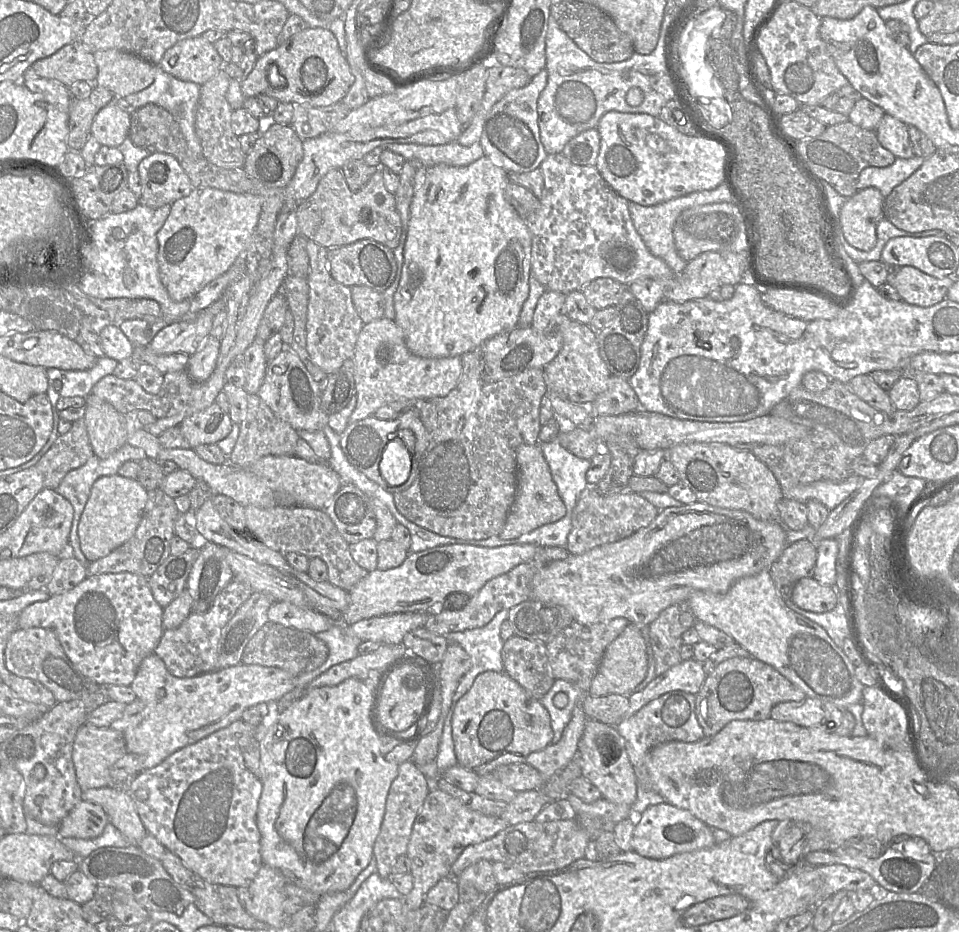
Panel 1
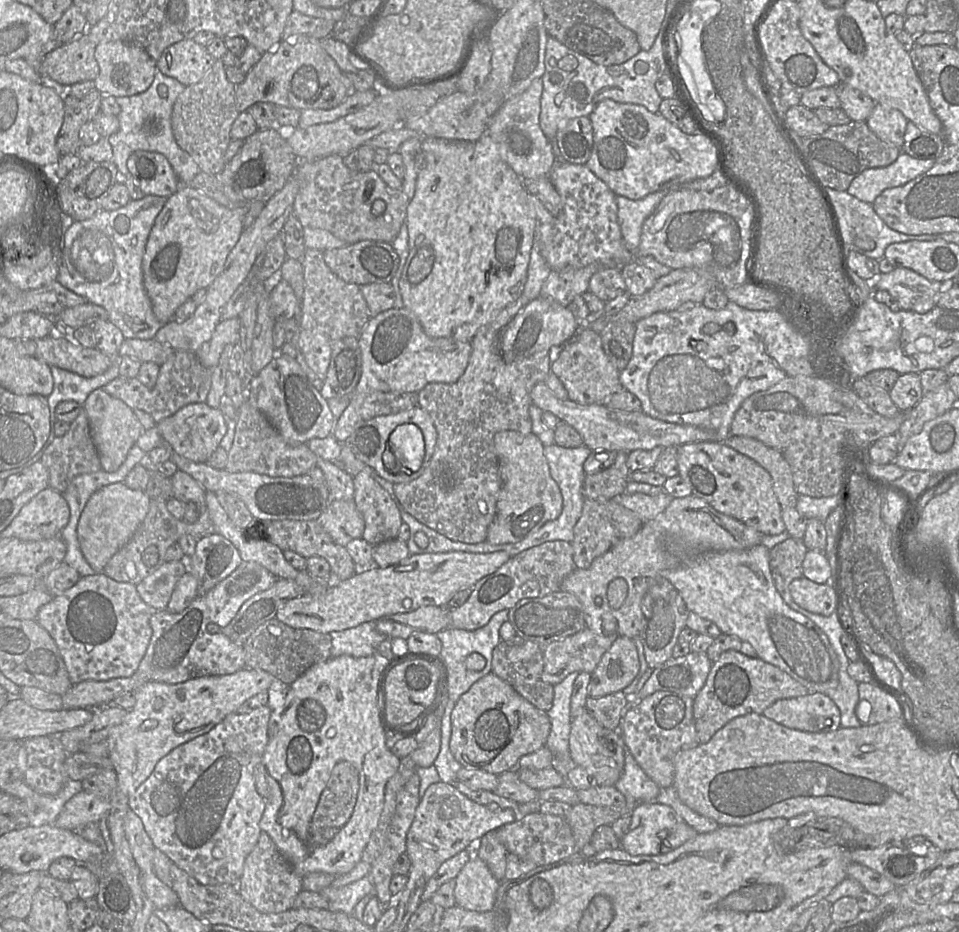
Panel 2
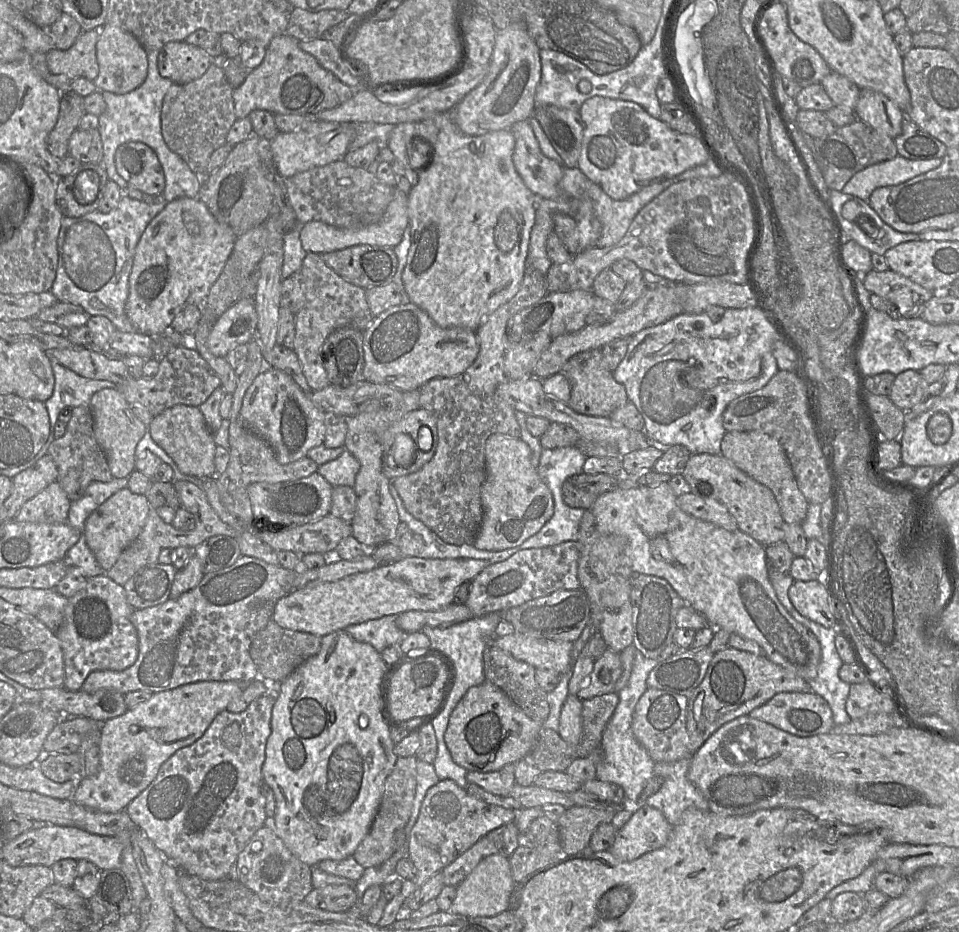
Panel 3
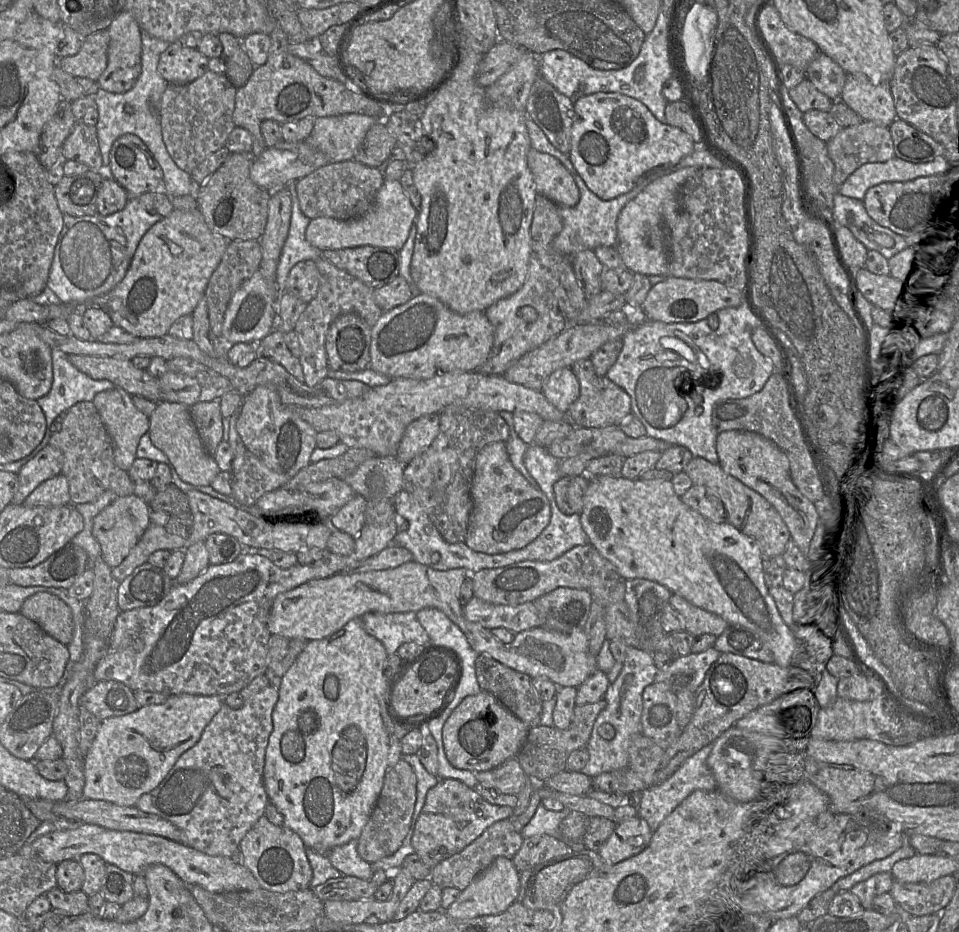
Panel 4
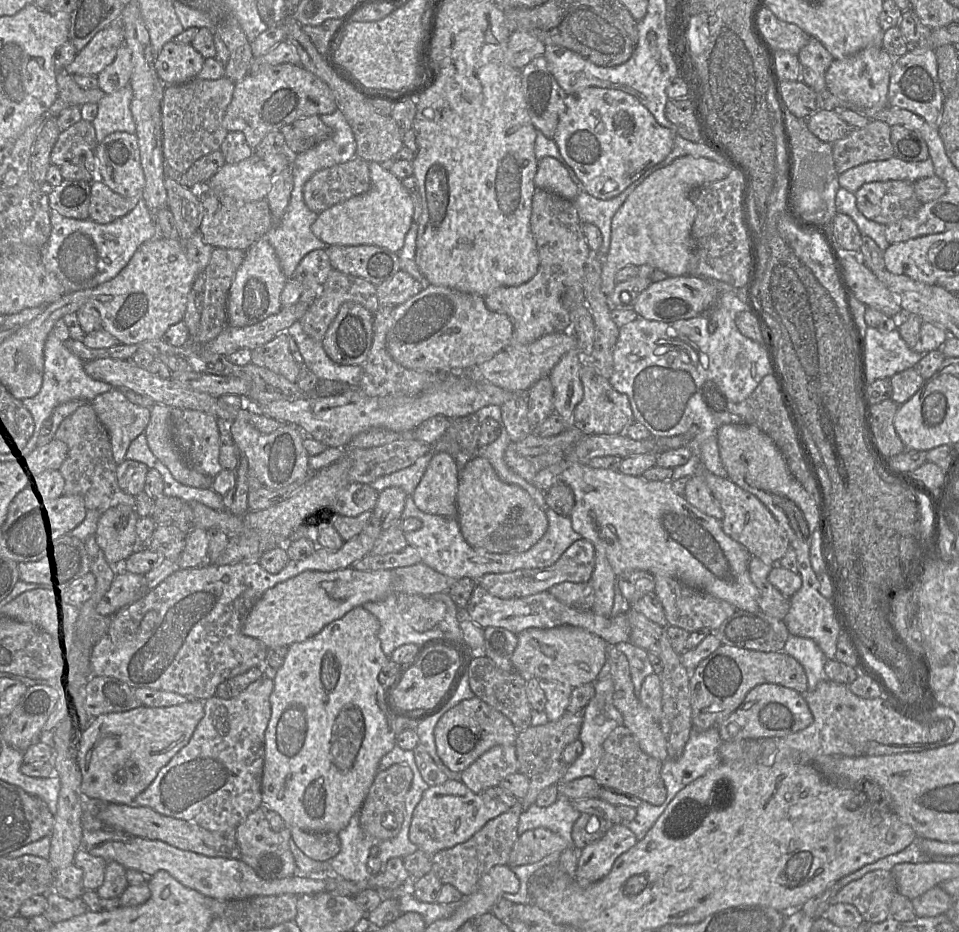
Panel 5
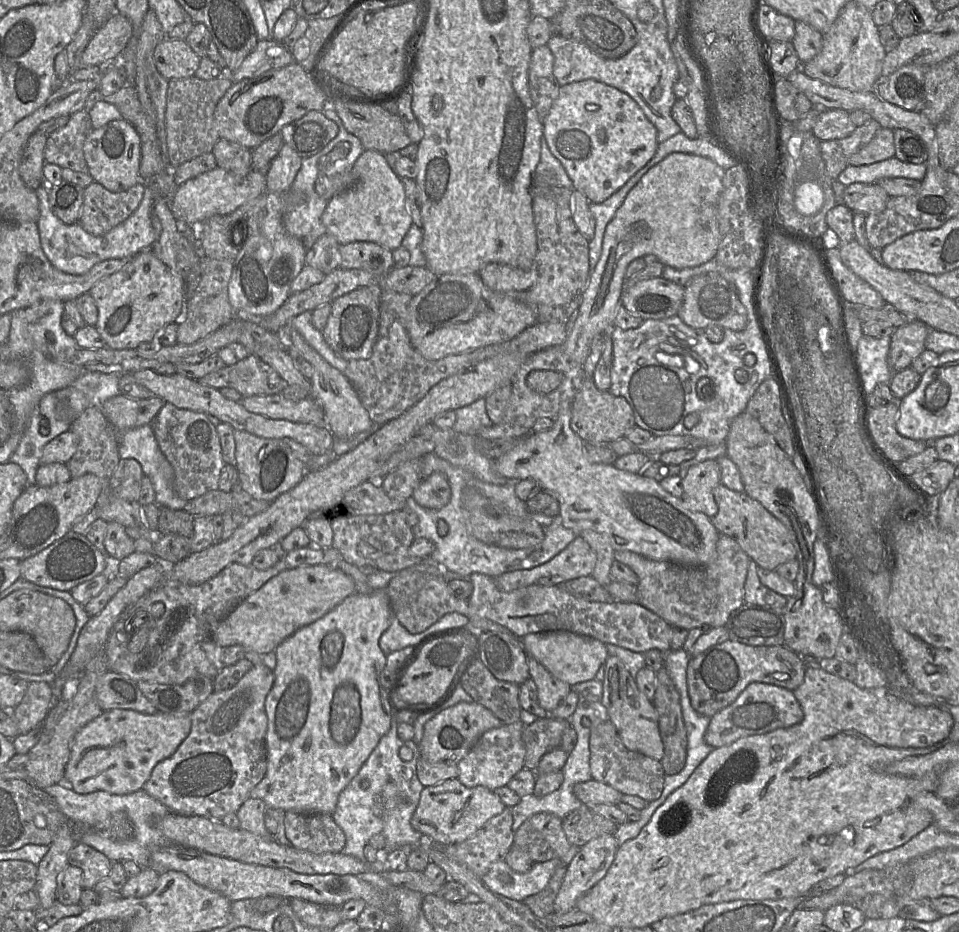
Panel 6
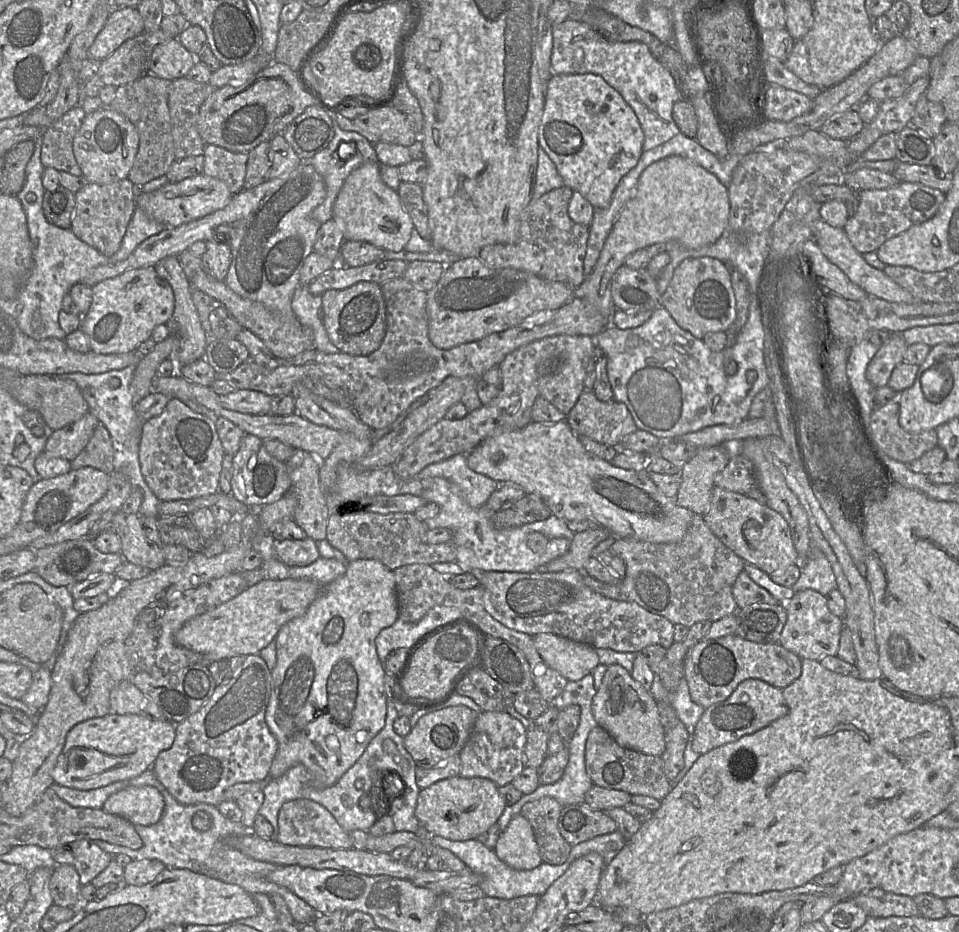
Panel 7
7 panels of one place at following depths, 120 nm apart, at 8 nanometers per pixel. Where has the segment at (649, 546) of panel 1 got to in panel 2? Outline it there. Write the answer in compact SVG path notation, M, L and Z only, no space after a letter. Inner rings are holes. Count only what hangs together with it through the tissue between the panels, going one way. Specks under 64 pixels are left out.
M689 495L689 496L686 496L686 497L683 497L683 498L673 498L671 503L668 505L668 507L662 513L660 513L655 519L645 522L642 525L642 527L640 528L640 530L633 537L625 539L625 540L617 543L611 549L609 549L606 553L595 558L594 561L591 563L591 565L588 568L586 568L586 569L577 569L577 568L574 569L563 580L563 582L560 586L560 590L572 593L579 599L579 601L581 602L581 604L583 606L586 627L589 628L590 630L592 630L593 632L595 632L597 634L603 634L603 635L613 634L613 633L606 633L604 628L603 628L603 614L610 614L616 619L616 623L617 623L616 633L617 633L617 635L618 636L626 636L628 638L634 639L635 637L637 637L639 635L639 633L640 633L640 631L641 631L641 629L643 628L643 625L644 625L644 614L643 614L642 608L641 608L641 603L642 603L643 597L645 596L645 594L648 592L648 590L652 586L657 584L662 579L662 577L660 576L661 571L677 568L677 567L681 566L685 561L689 561L693 557L700 555L700 554L703 554L703 553L706 553L708 551L729 551L729 550L749 549L751 547L754 547L756 545L761 544L761 540L762 540L763 536L764 535L762 533L755 530L754 528L744 524L743 522L741 522L739 520L736 520L736 519L734 519L734 518L732 518L728 515L725 515L723 513L718 512L713 507L711 507L706 501L704 501L700 498L697 498L693 495ZM672 540L675 541L676 545L677 545L674 550L672 550L668 546L669 542L672 541ZM617 578L622 578L627 582L628 592L627 592L627 597L626 597L624 603L621 605L621 607L619 607L618 609L613 609L613 608L610 607L608 599L607 599L607 589L608 589L609 583L612 580L617 579Z

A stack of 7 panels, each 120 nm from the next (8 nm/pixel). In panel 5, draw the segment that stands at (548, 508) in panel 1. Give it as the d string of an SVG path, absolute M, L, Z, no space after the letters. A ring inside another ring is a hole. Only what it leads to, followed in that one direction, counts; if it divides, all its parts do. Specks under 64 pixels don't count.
M479 456L471 459L460 471L457 520L469 545L497 554L520 553L530 549L548 528L545 512L527 491L501 480L490 462Z

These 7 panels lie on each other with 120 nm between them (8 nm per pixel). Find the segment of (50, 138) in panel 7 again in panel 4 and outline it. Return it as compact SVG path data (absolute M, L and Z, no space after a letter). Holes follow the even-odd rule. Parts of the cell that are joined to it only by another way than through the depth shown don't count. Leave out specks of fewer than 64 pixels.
M77 121L63 143L62 154L66 160L76 160L86 164L90 170L99 171L102 156L96 127Z

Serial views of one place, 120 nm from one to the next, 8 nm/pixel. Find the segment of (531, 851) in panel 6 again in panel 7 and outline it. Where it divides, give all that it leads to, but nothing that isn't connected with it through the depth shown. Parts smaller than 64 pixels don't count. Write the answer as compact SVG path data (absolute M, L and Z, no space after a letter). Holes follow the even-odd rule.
M551 797L526 803L521 814L529 821L543 862L563 864L569 857L572 846L558 829L562 805Z

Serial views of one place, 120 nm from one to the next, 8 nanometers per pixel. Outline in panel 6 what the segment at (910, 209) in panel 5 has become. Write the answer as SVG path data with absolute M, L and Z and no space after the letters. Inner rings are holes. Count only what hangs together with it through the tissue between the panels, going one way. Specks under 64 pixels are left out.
M853 183L845 188L844 205L853 212L865 215L886 208L890 196L878 183Z

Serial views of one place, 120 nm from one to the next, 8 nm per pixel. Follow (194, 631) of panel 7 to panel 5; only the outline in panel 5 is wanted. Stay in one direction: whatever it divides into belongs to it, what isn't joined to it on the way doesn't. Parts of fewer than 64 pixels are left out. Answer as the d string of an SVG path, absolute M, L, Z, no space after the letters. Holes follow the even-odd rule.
M348 567L331 572L304 571L268 589L255 603L242 632L269 648L290 646L318 634L355 607L384 600L392 592L393 571L360 571Z

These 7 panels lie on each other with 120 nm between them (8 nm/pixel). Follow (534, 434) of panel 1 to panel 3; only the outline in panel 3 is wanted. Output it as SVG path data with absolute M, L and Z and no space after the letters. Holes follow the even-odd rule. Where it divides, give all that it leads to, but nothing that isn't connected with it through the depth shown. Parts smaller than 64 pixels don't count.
M526 259L526 269L523 277L523 281L521 284L521 287L518 291L518 293L507 303L500 306L497 310L495 310L493 313L491 313L489 316L485 318L485 320L481 323L481 325L476 330L476 336L479 344L479 353L477 355L477 358L473 362L471 366L469 366L463 373L449 378L433 378L429 381L427 381L425 384L423 384L420 388L420 407L422 409L425 409L429 411L433 417L436 420L436 427L437 427L437 433L438 433L438 445L435 451L434 456L432 459L427 462L420 470L396 477L394 479L391 479L391 483L398 492L406 510L413 515L416 519L420 520L422 523L424 523L428 528L430 528L442 541L444 541L447 544L453 544L453 545L462 545L462 544L473 544L473 541L475 540L481 522L483 517L483 508L482 508L482 502L481 502L481 489L482 485L486 480L486 467L485 467L485 444L487 439L493 435L493 434L502 434L506 435L512 438L520 438L521 429L520 425L518 424L516 420L515 413L516 411L513 409L512 406L510 406L506 401L501 399L499 395L497 394L497 388L499 385L507 382L512 382L528 377L533 377L532 373L535 368L535 365L537 364L539 358L541 357L542 353L548 348L550 343L552 342L553 338L548 334L538 334L538 336L534 339L528 340L528 341L520 341L520 342L514 342L508 337L508 325L512 328L512 318L522 311L523 309L537 303L540 301L544 296L548 294L548 284L546 275L539 272L535 267L533 267L530 263L527 264Z

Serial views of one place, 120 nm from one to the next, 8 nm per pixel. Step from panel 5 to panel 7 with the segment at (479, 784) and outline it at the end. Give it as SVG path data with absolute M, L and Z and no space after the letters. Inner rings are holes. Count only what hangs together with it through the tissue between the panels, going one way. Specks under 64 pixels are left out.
M483 711L479 713L471 734L459 753L461 759L460 776L486 778L498 787L512 783L525 768L526 741L526 727L508 712Z

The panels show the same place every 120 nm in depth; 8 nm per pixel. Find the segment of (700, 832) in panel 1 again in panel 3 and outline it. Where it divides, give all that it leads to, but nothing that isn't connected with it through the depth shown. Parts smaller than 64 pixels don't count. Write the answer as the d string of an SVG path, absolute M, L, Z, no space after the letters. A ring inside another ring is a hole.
M646 804L633 808L632 816L618 830L610 848L610 852L623 861L635 860L663 847L673 828L660 810Z

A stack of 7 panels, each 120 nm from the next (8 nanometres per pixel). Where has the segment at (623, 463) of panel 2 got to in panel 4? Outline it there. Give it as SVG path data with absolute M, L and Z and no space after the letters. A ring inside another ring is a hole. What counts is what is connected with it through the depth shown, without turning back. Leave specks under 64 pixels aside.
M587 475L565 476L553 485L557 506L566 515L580 514L583 509L583 497L589 485Z

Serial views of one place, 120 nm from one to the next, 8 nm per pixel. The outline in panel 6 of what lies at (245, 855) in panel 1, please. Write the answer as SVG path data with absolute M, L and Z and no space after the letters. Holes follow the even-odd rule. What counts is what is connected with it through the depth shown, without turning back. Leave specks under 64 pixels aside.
M260 661L232 688L213 692L193 712L191 730L168 758L154 767L143 789L171 812L186 816L200 816L214 821L229 813L237 813L240 806L250 797L251 790L264 778L267 770L266 731L268 719L265 701L274 684L272 669Z

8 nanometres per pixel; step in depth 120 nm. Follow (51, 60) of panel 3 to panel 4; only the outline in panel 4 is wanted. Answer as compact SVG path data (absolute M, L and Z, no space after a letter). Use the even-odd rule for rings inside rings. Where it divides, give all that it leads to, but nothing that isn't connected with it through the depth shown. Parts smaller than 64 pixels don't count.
M97 31L83 39L77 54L57 59L57 65L73 77L97 81L108 63L108 47L108 31Z

